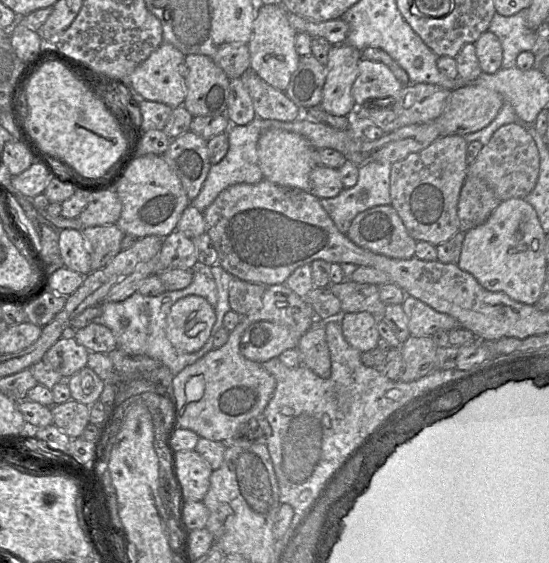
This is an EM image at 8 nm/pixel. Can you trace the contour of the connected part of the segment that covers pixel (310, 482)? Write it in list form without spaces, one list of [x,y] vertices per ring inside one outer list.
[[[339,318],[325,322],[325,333],[331,360],[331,374],[328,378],[319,377],[304,365],[288,367],[278,357],[262,363],[275,380],[273,394],[263,410],[263,415],[271,428],[267,449],[278,482],[280,502],[290,505],[294,511],[286,532],[294,531],[302,516],[335,470],[344,462],[349,453],[392,411],[408,400],[438,385],[466,376],[491,363],[490,361],[483,362],[464,370],[434,369],[417,380],[405,382],[386,377],[376,367],[365,367],[361,362],[361,352],[353,348],[344,338]]]

